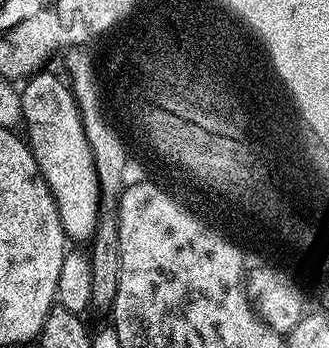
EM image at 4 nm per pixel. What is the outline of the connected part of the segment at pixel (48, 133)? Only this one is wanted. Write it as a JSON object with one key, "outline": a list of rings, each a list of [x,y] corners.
{"outline":[[[47,71],[27,78],[23,85],[19,90],[20,115],[23,128],[28,128],[26,140],[48,185],[60,223],[71,240],[89,240],[102,220],[102,186],[72,91]]]}

